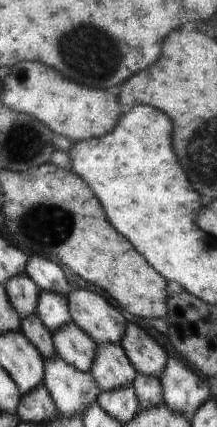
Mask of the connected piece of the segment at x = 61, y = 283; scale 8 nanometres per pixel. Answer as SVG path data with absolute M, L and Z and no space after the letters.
M28 255L29 263L24 273L34 281L41 291L56 291L62 295L68 295L68 281L64 271L42 255Z

